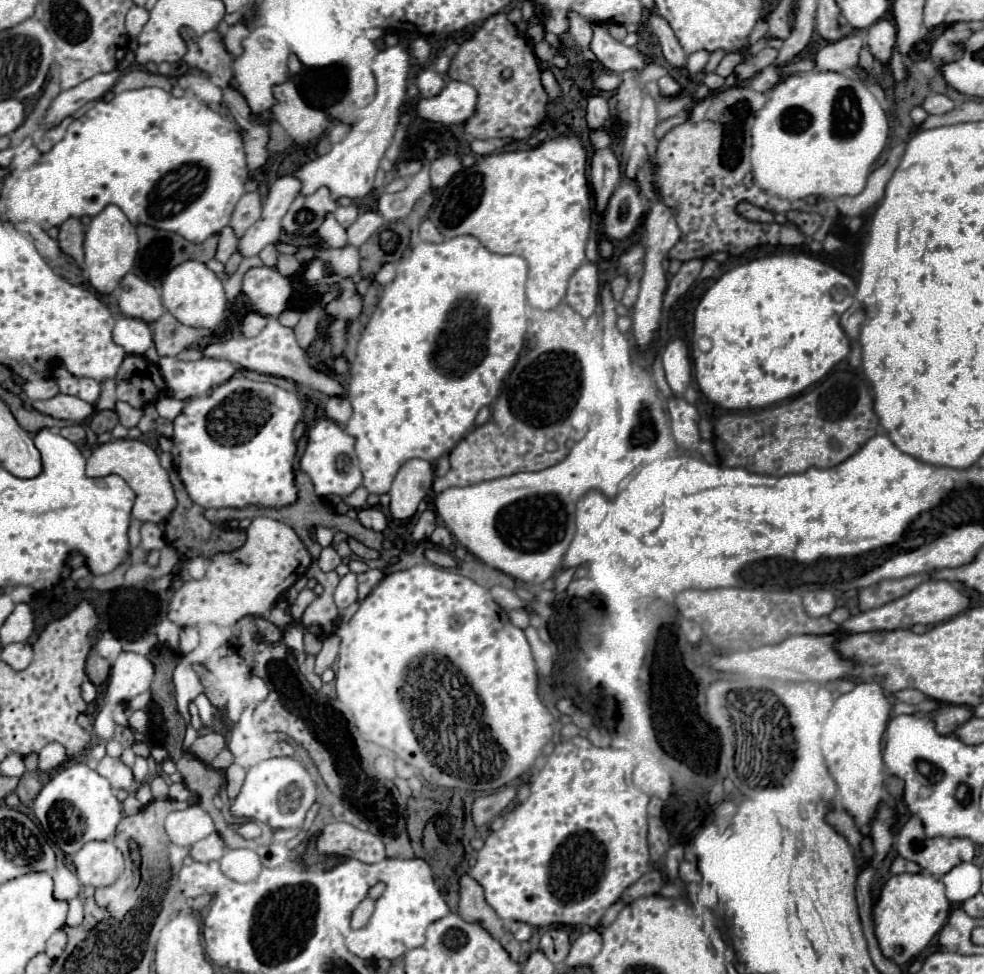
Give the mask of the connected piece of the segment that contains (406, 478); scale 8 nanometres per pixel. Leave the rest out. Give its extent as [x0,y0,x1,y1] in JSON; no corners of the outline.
[389,459,433,519]

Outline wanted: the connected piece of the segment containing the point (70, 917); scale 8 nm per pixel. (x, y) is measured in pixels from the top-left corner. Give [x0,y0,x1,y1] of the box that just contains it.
[65,898,84,927]

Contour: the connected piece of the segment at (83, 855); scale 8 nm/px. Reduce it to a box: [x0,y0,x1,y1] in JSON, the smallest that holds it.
[73,841,123,887]

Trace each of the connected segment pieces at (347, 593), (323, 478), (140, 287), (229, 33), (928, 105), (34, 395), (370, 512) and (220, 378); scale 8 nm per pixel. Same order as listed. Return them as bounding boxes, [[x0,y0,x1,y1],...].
[[335,571,357,609],[301,419,361,497],[117,273,163,323],[221,23,249,57],[923,95,955,115],[27,379,59,401],[357,507,387,531],[159,357,235,399]]

